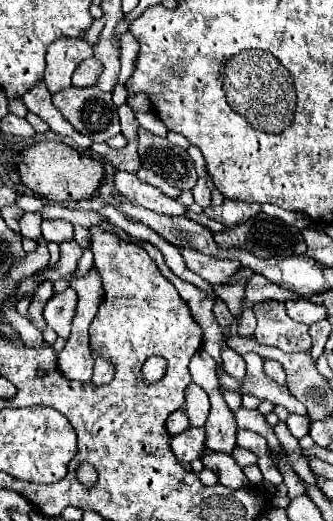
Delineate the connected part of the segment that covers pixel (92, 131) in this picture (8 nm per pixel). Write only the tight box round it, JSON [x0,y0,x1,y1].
[53,86,121,142]

